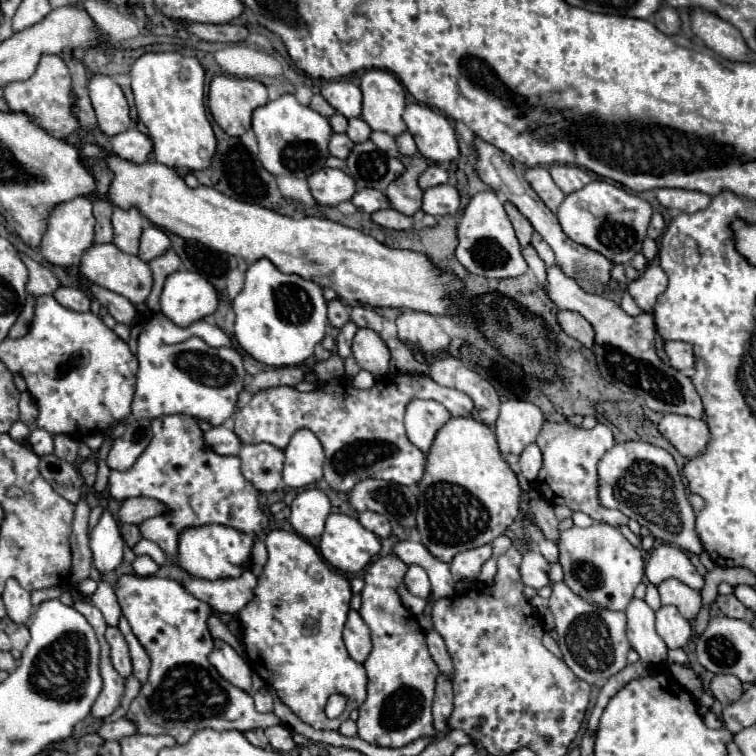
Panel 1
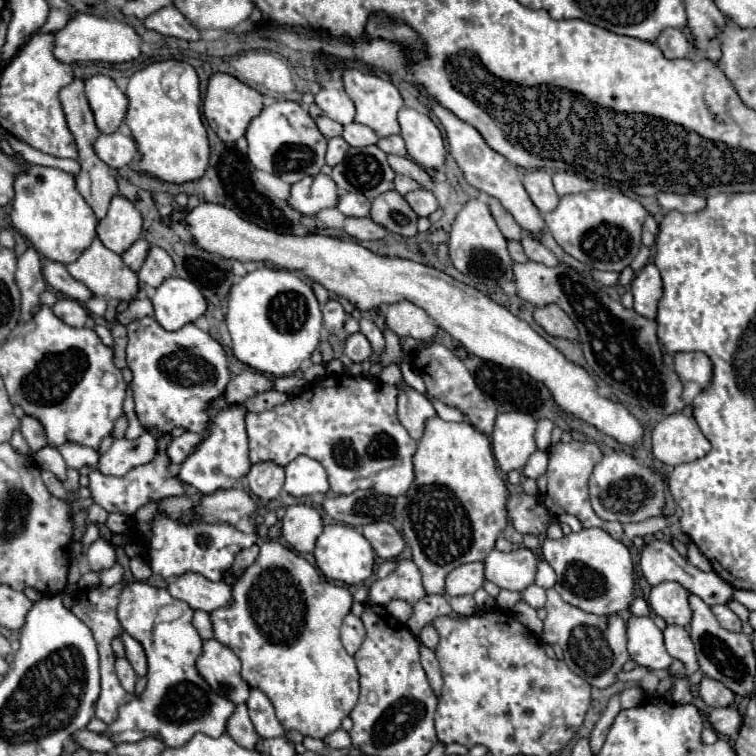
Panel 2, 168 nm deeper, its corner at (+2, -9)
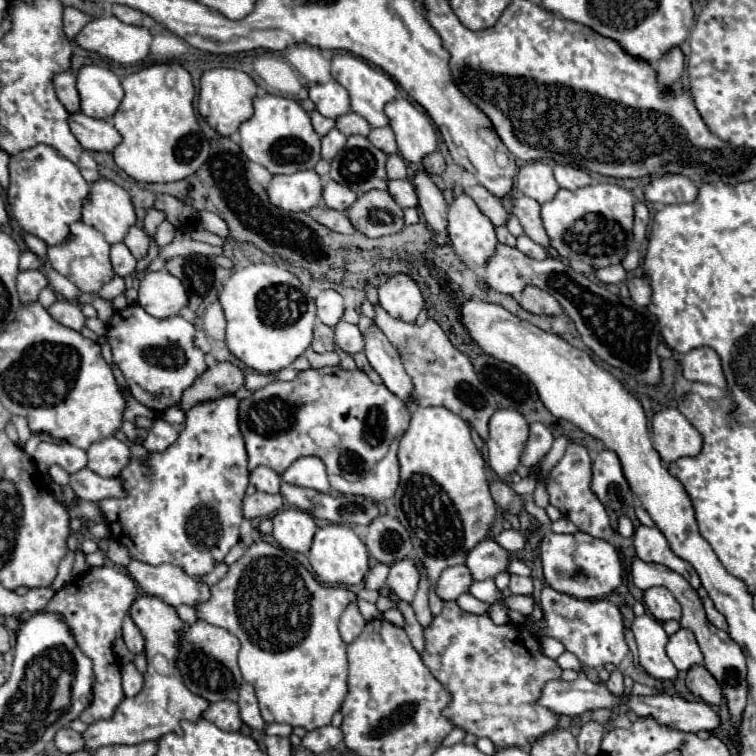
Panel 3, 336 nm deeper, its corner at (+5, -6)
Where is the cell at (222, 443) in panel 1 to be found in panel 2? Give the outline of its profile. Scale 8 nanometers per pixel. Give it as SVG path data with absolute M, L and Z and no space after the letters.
M185 431L181 437L173 437L171 443L167 445L167 457L173 465L181 465L185 461L185 457L199 445L203 437L191 431Z

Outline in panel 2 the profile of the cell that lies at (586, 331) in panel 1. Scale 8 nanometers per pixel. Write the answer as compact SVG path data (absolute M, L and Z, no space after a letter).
M549 303L545 307L535 307L533 309L533 317L535 321L549 333L549 335L555 335L555 337L565 337L565 339L573 339L577 341L579 333L577 333L577 327L573 325L573 321L567 317L567 313L555 305L555 303Z

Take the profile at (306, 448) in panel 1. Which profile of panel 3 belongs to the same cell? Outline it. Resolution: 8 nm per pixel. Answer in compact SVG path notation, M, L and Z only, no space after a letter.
M304 456L290 464L290 468L282 474L282 482L312 488L318 492L330 492L326 466L318 456Z

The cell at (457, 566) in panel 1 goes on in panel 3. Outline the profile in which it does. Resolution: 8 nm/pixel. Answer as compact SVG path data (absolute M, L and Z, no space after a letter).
M460 564L460 566L446 568L442 572L436 592L444 602L448 602L448 600L456 600L460 594L468 592L470 584L472 584L472 574L466 564Z

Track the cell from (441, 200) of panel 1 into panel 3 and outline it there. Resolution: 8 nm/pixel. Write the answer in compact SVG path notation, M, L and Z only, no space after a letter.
M390 180L388 192L402 208L418 208L418 196L410 180Z

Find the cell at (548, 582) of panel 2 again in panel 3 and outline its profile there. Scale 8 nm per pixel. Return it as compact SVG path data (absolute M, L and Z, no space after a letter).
M516 556L510 558L508 570L510 570L510 574L518 574L518 576L532 576L530 566L526 566L526 564L524 564L520 558L516 558Z

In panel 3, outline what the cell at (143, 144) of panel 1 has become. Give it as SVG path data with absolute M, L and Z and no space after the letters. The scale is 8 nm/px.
M82 112L70 114L70 128L76 140L88 152L112 152L120 142L120 132L108 120L88 118Z

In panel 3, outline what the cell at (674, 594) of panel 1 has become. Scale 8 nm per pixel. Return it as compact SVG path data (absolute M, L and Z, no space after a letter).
M648 588L644 592L644 604L650 610L650 614L660 622L680 620L682 616L680 604L672 596L672 592L668 592L668 588Z

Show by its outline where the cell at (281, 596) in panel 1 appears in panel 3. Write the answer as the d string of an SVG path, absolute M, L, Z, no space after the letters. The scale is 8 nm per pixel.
M262 540L250 544L244 556L230 566L226 578L210 586L210 590L212 598L196 606L198 618L228 630L240 640L240 672L244 682L254 686L266 724L280 722L306 730L328 726L348 694L346 644L338 634L338 620L344 608L356 602L356 594L346 588L324 586L290 552Z

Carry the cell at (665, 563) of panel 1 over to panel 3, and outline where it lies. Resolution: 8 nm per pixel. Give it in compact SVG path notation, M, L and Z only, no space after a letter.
M638 526L636 534L634 534L634 546L636 546L636 556L638 556L642 562L662 564L662 566L678 572L680 576L684 576L694 590L700 588L700 578L698 578L694 566L688 564L686 560L678 558L678 556L670 550L668 540L664 538L664 534L662 534L658 528Z

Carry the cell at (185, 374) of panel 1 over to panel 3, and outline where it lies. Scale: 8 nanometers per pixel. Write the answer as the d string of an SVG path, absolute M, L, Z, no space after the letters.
M132 304L124 310L116 310L110 318L106 340L112 346L114 362L120 366L132 396L146 408L164 412L172 406L180 406L182 392L194 384L198 376L206 372L206 352L196 342L196 326L182 316L170 316L168 320L156 320L140 304Z

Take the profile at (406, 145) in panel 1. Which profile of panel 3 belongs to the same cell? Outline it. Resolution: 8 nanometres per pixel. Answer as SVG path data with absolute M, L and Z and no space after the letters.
M390 126L372 128L368 134L368 140L386 154L398 154L398 144L396 144L396 138L394 138L394 132Z

